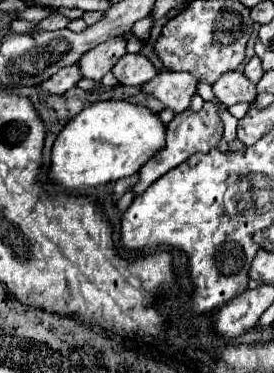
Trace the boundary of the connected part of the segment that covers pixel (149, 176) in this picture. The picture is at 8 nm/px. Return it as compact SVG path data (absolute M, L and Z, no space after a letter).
M206 102L200 112L186 110L182 114L176 114L176 118L166 128L166 148L156 154L156 160L150 160L146 166L140 168L140 182L134 186L136 194L142 194L152 182L156 182L160 176L164 176L166 172L170 172L184 160L188 160L192 154L208 152L210 148L218 146L218 142L222 138L222 128L224 126L222 126L220 114L216 110L216 104L212 104L212 102Z

